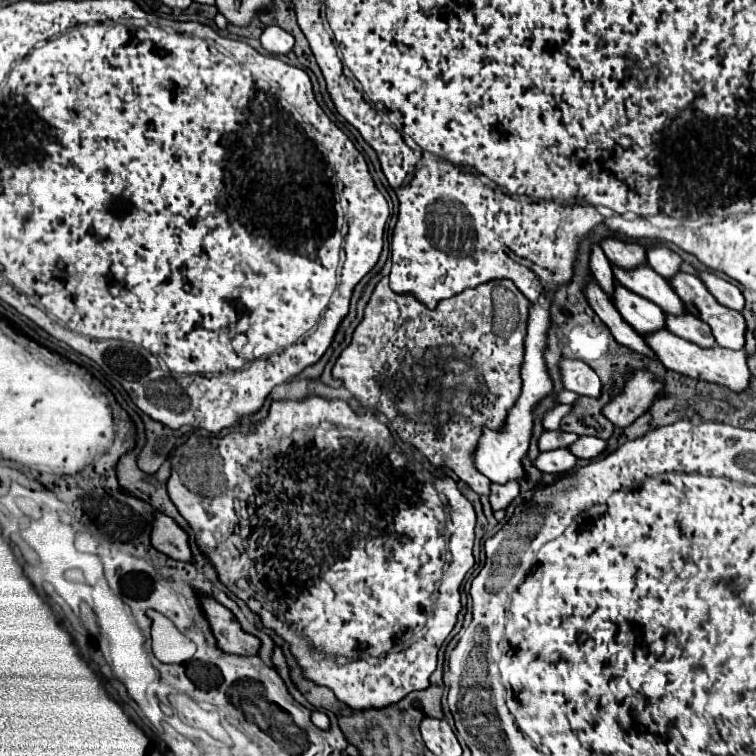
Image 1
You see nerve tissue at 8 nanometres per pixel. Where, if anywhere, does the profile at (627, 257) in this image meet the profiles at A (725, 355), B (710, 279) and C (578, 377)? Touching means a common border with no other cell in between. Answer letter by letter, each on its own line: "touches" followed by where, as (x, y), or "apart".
A: apart
B: apart
C: apart

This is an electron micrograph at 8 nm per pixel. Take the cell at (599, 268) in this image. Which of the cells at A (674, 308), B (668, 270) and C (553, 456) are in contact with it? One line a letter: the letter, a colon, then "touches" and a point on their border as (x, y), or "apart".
A: touches (612, 270)
B: apart
C: apart

